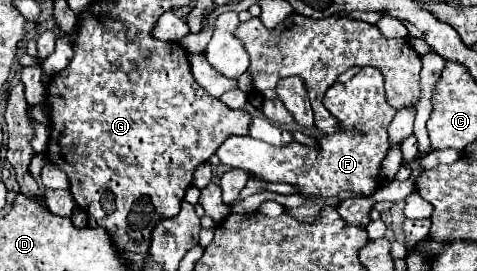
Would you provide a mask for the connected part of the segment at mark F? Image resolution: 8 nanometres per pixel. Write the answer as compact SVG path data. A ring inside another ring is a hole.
M362 67L350 81L334 83L324 95L328 111L338 119L342 133L324 135L318 139L320 151L314 151L306 145L292 143L290 147L274 147L258 139L230 137L226 139L216 155L224 165L244 169L250 175L258 175L272 183L292 183L298 185L302 195L314 199L304 207L286 209L298 221L314 221L318 211L326 205L338 205L336 195L340 191L356 191L362 195L372 195L378 189L378 171L380 163L388 153L388 125L394 117L394 109L384 99L384 77L374 67Z

